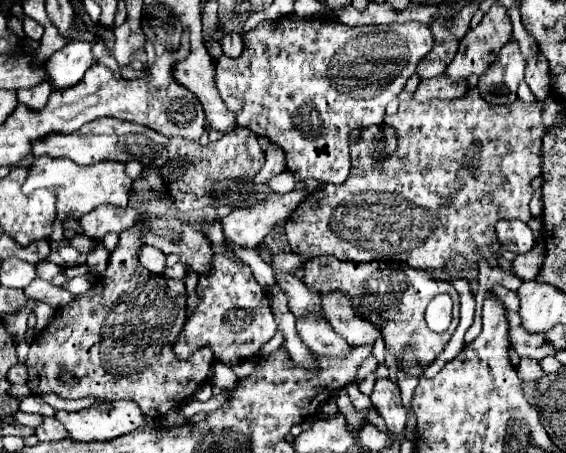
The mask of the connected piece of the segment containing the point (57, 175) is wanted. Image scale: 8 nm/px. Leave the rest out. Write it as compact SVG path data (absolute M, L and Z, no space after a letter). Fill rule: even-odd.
M36 158L32 162L30 174L22 186L24 194L30 194L36 188L54 188L56 196L58 196L58 216L60 220L64 220L66 216L72 218L80 218L86 212L94 210L100 204L112 204L118 208L124 208L124 204L128 204L130 200L130 190L132 190L132 178L126 176L124 172L124 164L114 162L114 160L102 160L98 164L92 166L80 166L68 158Z

